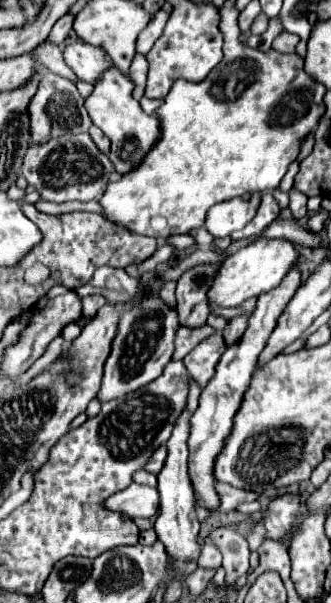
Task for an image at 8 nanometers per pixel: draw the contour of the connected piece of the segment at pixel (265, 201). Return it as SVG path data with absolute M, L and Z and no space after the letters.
M263 193L261 195L261 205L259 205L253 221L245 229L241 229L237 233L231 233L231 239L245 239L245 237L259 235L271 221L277 219L277 215L279 215L279 205L277 205L273 193Z

